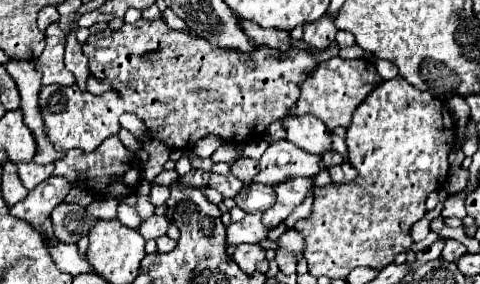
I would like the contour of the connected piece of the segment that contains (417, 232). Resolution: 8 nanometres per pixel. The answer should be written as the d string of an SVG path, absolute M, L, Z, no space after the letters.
M438 204L438 206L436 206L434 210L430 210L422 220L418 220L418 222L410 228L410 238L412 238L414 242L424 240L424 238L430 234L430 220L436 218L436 216L440 216L440 212L442 212L442 204Z

